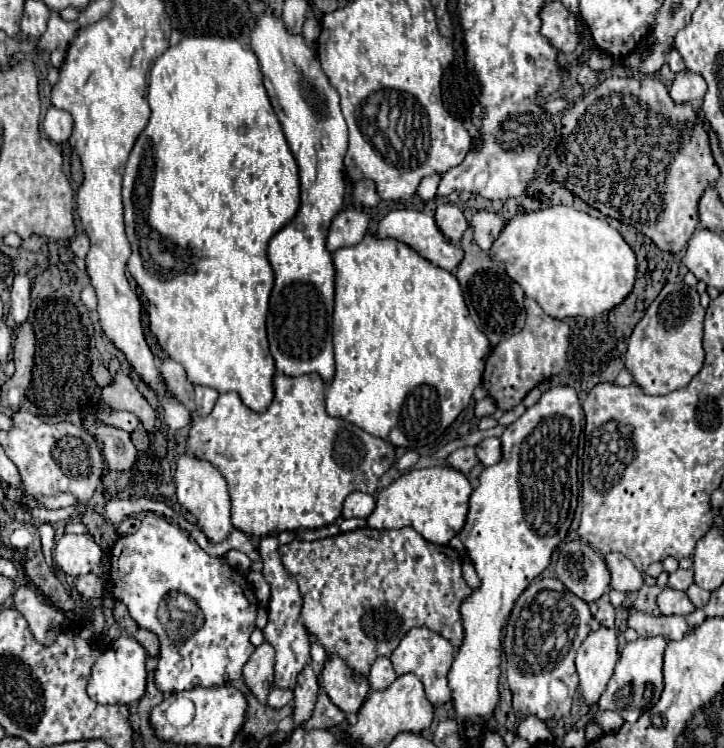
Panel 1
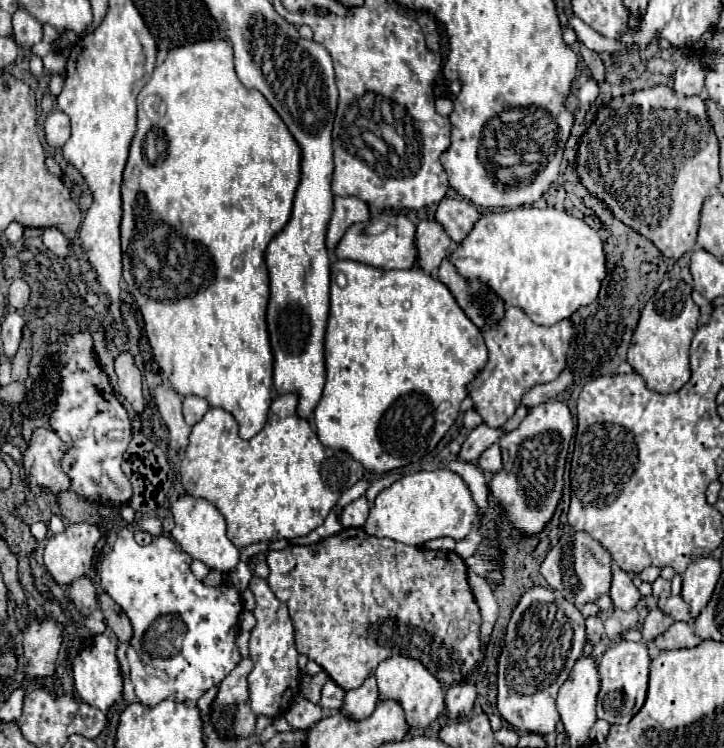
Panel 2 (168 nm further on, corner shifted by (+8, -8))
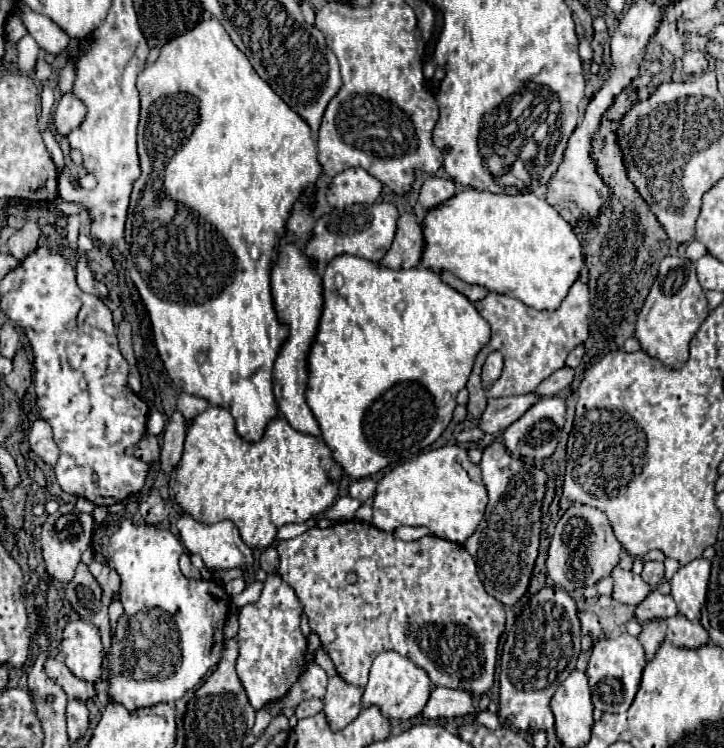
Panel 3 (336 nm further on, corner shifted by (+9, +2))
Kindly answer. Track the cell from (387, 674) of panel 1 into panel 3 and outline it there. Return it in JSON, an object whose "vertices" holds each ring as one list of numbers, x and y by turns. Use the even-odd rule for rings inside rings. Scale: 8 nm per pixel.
{"vertices":[[332,677,328,681,328,689,326,689,326,697,324,701,324,713,328,719,328,725,332,731,340,731,344,729,350,721,354,721,358,717,360,709,360,697,362,691,360,687,348,685,342,677]]}

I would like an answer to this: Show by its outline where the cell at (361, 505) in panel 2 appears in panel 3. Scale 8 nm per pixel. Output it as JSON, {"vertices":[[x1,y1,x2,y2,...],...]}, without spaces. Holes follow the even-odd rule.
{"vertices":[[364,477,364,479,358,479,350,485,350,497,358,499,358,501,368,501,374,497,374,491,376,491,376,481,370,479,370,477]]}

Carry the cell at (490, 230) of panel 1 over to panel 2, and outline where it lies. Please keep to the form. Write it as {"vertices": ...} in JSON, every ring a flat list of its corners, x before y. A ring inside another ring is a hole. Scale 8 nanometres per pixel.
{"vertices":[[445,197,439,203,435,217,445,227,445,231,449,233,449,237,455,243,463,243,467,239,467,235,471,233,471,229,475,227,475,223,479,221,481,213,463,199,447,199]]}

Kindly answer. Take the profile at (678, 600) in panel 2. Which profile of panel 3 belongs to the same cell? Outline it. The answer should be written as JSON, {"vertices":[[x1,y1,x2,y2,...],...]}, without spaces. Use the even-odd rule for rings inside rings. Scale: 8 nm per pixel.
{"vertices":[[652,591,634,611,636,621,652,621,652,619,668,619,678,615,676,603,670,595,662,595,660,591]]}

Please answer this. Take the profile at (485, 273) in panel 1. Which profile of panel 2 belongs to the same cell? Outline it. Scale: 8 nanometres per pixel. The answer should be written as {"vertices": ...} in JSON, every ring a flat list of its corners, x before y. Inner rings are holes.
{"vertices":[[445,257,439,265,439,281,443,281,453,293,463,313,473,321,479,331,497,327,505,317,503,299,479,279,465,279,455,269,451,257]]}

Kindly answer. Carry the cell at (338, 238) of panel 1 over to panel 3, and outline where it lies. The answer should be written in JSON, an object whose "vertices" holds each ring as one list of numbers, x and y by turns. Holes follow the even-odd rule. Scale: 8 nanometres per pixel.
{"vertices":[[350,167,338,173,330,189,326,189,326,197,332,207,346,207,354,203,374,203,382,193,382,183,374,175,370,175,362,167]]}

